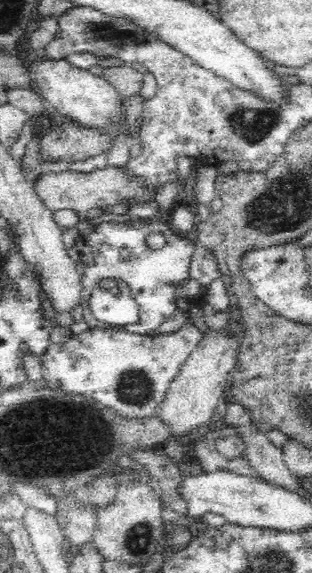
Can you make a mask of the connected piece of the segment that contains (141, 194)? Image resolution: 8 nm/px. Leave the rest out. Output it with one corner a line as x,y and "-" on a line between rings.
127,164
116,166
107,165
103,169
94,169
90,172
65,171
65,173
39,174
39,180
34,184
37,194
47,209
52,212
58,209
75,209
83,219
89,209
95,207
113,207
113,205
147,205
153,203
159,193
161,184
153,184
145,178
145,174
138,174
129,169

